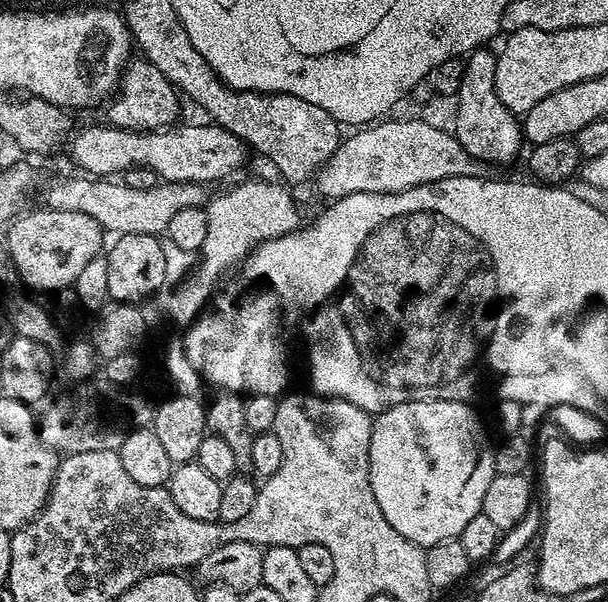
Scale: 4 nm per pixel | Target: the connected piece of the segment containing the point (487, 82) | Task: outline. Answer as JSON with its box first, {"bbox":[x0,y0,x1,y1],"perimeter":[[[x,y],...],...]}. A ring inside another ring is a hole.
{"bbox":[455,47,525,166],"perimeter":[[[482,47],[468,53],[464,61],[462,82],[457,93],[459,105],[455,108],[455,137],[465,146],[465,150],[484,166],[490,164],[511,164],[524,151],[525,137],[520,117],[497,98],[496,53]]]}

